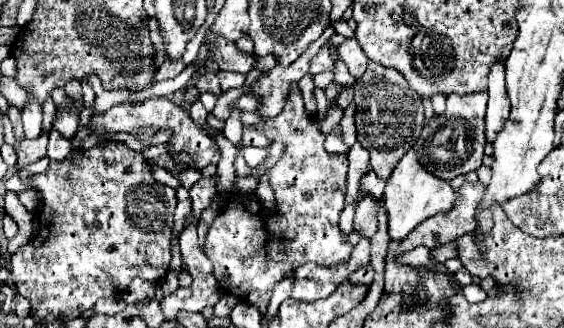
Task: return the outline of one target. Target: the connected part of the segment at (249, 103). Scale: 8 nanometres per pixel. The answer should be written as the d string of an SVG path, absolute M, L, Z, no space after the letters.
M247 93L247 95L241 95L237 101L235 101L235 107L242 111L254 112L259 107L259 95L255 93Z

